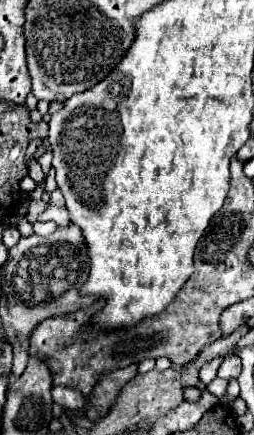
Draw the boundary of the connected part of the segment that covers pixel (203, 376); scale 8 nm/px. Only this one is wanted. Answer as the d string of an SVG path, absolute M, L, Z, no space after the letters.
M224 357L214 358L202 366L199 371L199 379L205 385L209 384L217 376L217 371Z

